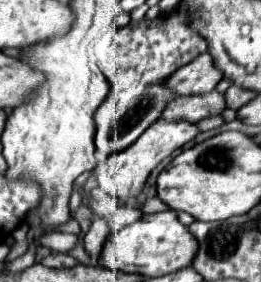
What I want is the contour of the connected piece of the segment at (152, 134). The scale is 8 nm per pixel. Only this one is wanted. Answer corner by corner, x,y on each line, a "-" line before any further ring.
157,120
153,126
149,126
139,138
137,142
133,142
129,148
119,150
115,154
109,156
107,160
107,168
111,172
111,188
109,194
119,202
125,204
127,200
131,200
135,194
141,192
147,176
151,174
151,170
165,160
167,156
171,156
177,148
185,146
189,140
193,140
199,134
199,128
191,122
185,120

